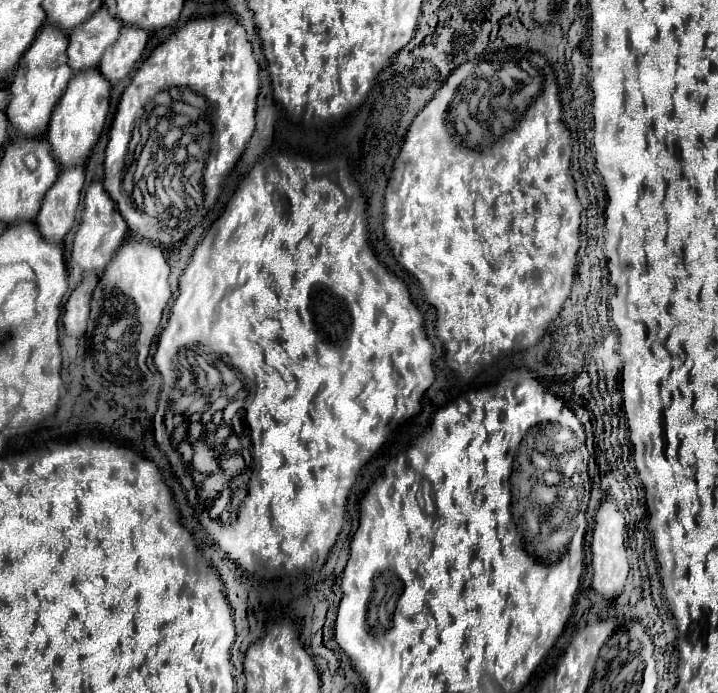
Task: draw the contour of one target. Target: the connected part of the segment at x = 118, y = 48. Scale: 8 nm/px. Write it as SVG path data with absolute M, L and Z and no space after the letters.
M124 26L120 38L104 52L104 58L100 62L100 72L104 78L108 78L110 84L124 80L132 72L134 64L142 58L146 42L148 32Z

